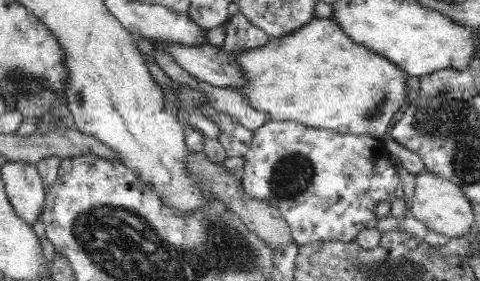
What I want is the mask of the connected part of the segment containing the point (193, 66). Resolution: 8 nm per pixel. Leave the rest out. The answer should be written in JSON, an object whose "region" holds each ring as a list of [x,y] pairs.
{"region":[[[148,39],[154,50],[163,50],[169,54],[182,69],[198,81],[222,88],[236,88],[244,84],[240,65],[232,61],[229,52],[219,47],[208,43],[184,44]]]}

